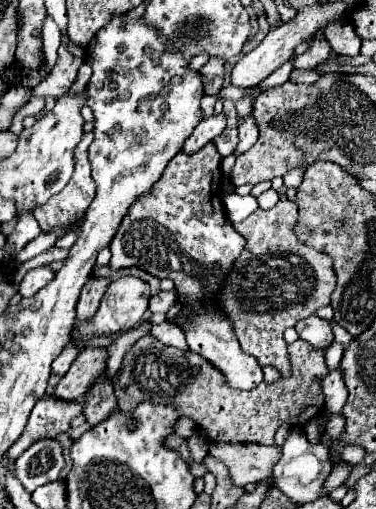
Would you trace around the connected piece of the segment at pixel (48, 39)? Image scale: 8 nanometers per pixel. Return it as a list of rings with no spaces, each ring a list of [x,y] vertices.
[[[47,16],[45,20],[45,26],[43,26],[43,50],[45,50],[45,68],[43,68],[43,74],[49,76],[55,62],[57,62],[57,50],[61,46],[61,32],[57,28],[57,24]]]

